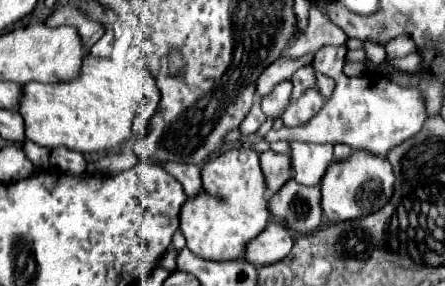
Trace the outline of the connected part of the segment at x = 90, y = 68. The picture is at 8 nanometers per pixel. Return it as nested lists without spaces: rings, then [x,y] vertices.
[[[83,56],[77,80],[61,84],[29,82],[23,86],[17,110],[25,120],[25,138],[45,148],[67,146],[77,152],[99,152],[119,146],[123,140],[147,134],[151,116],[159,104],[159,90],[147,70],[125,68],[111,58]]]

